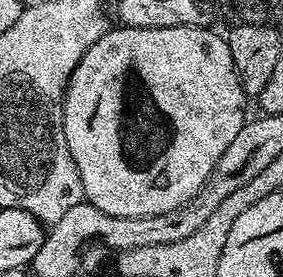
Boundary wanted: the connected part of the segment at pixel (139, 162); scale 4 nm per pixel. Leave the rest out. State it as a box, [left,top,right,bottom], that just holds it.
[62,25,248,217]

